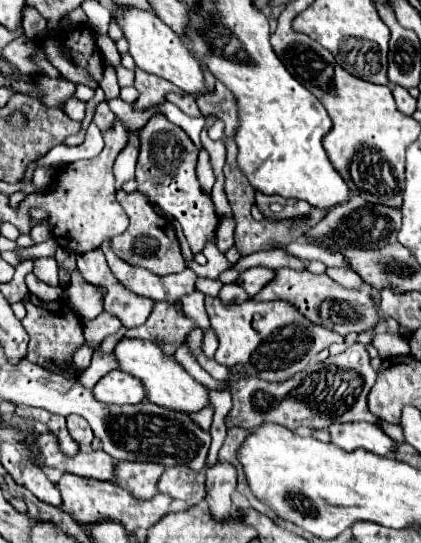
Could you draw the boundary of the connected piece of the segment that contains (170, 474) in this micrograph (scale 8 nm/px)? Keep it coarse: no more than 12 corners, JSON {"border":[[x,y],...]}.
{"border":[[166,467],[158,491],[192,507],[204,499],[204,477]]}

